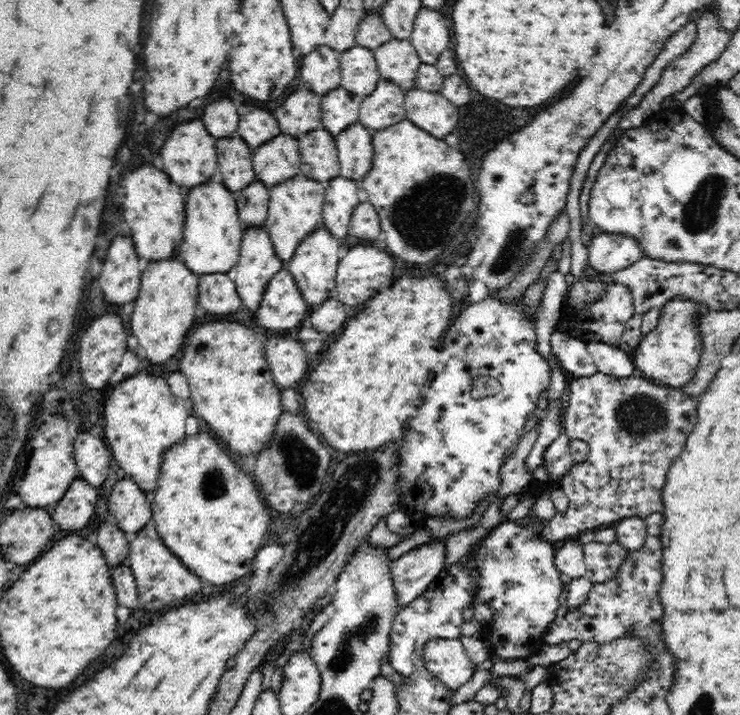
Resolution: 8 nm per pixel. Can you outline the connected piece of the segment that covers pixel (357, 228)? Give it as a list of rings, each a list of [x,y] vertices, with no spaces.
[[[370,201],[359,202],[352,212],[352,218],[348,222],[348,238],[362,238],[362,240],[374,240],[381,232],[381,224]]]

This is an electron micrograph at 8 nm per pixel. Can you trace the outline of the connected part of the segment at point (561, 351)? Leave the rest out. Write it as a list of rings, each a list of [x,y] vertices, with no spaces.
[[[554,331],[550,344],[558,358],[560,367],[570,378],[588,376],[598,371],[598,367],[588,352],[588,342],[567,331]]]

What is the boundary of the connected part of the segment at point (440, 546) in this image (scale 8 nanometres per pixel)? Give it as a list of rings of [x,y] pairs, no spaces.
[[[424,543],[391,562],[389,571],[398,611],[422,596],[444,570],[445,543]]]

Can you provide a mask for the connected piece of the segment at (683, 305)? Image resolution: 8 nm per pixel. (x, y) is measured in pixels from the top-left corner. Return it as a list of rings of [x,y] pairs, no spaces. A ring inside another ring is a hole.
[[[674,298],[662,306],[662,318],[650,332],[631,350],[634,366],[639,376],[656,384],[679,388],[693,376],[701,359],[702,345],[695,326],[695,316],[704,308],[684,298]]]

